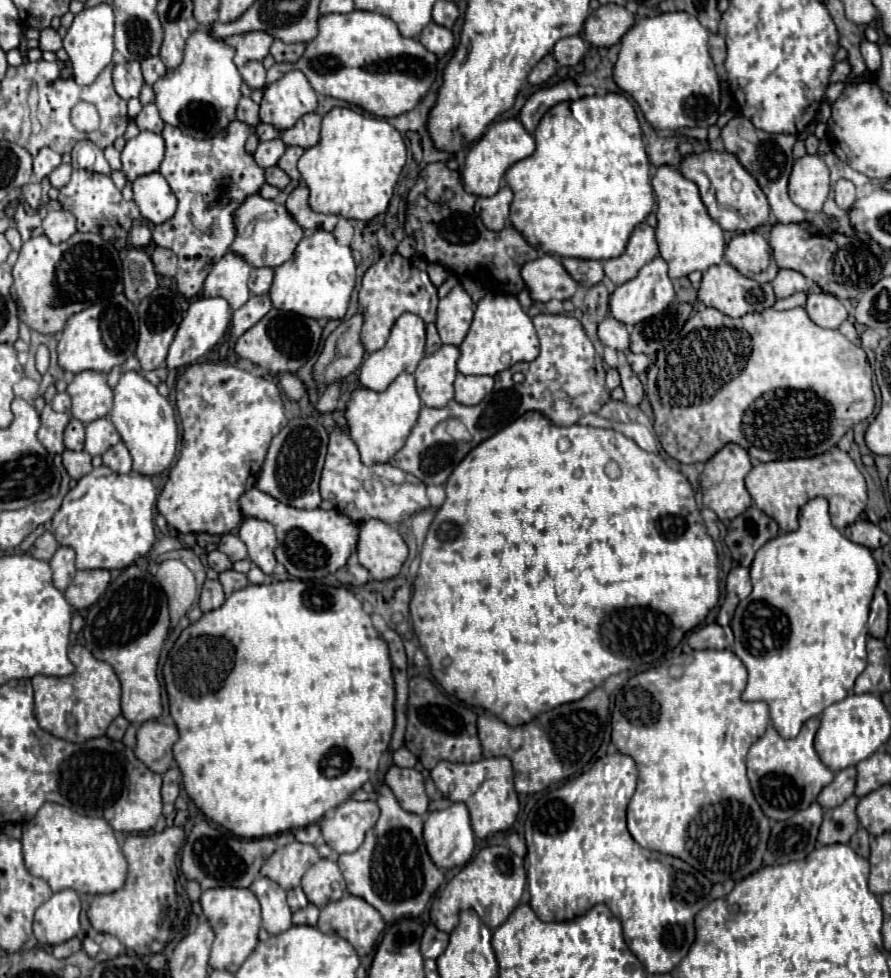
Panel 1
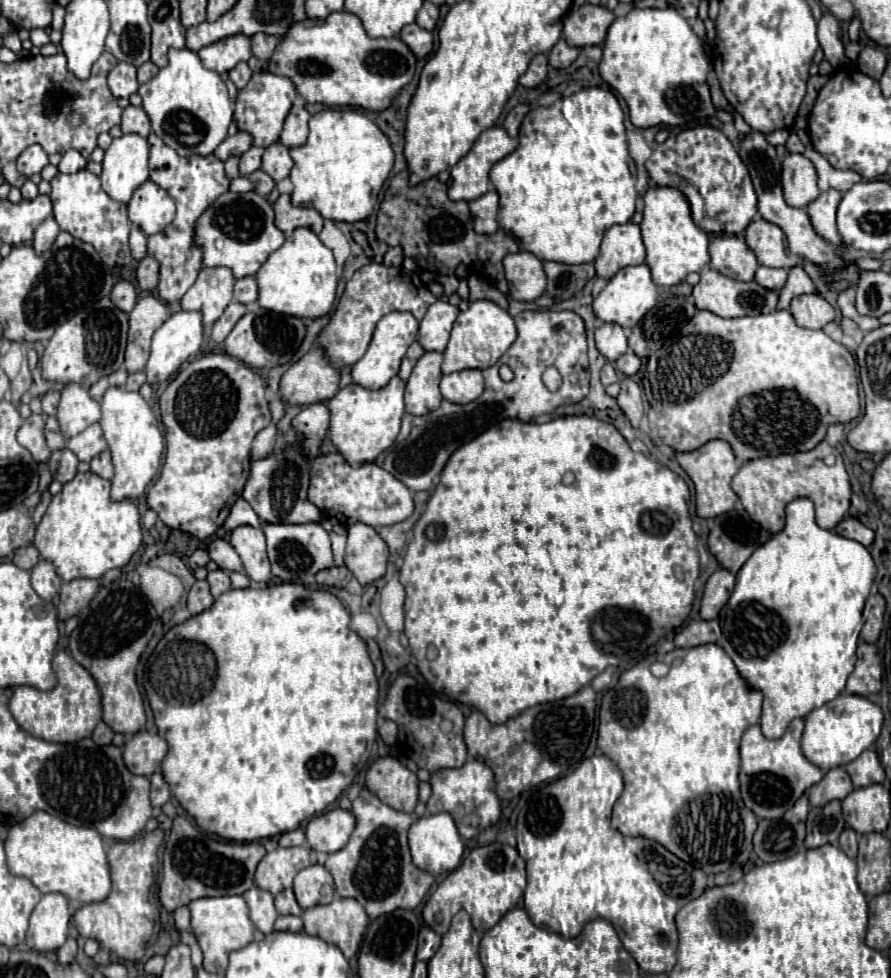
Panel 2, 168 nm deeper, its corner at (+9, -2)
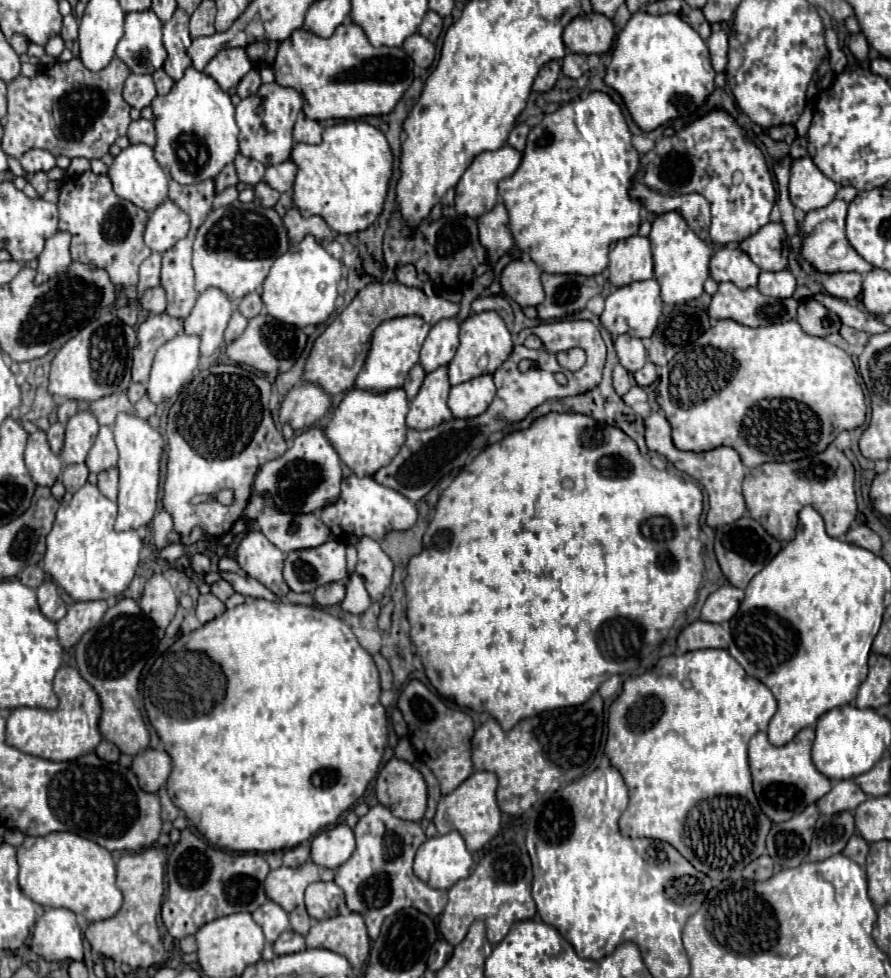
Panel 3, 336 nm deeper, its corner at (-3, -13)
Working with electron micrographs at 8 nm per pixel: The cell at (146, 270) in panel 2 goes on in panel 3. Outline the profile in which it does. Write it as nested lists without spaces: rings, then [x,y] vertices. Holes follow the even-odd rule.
[[[154,287],[154,289],[148,289],[142,299],[140,299],[140,305],[142,309],[146,309],[148,313],[156,315],[156,313],[162,313],[166,309],[166,293],[162,287]]]

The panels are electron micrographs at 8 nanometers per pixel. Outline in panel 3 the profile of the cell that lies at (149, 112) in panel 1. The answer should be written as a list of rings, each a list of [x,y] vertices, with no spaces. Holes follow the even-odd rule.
[[[142,117],[138,121],[132,121],[128,125],[128,139],[130,139],[130,143],[144,143],[144,145],[154,147],[154,143],[156,143],[154,123],[148,119],[142,119]]]

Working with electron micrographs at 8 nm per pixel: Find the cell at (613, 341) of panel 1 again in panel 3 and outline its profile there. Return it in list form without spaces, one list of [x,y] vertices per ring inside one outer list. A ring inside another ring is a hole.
[[[620,335],[614,339],[614,347],[618,353],[620,363],[630,371],[638,371],[646,363],[646,347],[640,339],[630,337],[630,335]]]

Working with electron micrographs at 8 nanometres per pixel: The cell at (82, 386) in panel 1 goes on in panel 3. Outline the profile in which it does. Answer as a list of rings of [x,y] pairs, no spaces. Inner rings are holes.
[[[78,411],[68,423],[66,423],[66,439],[64,447],[60,451],[60,459],[70,463],[84,463],[96,435],[98,435],[98,423],[92,417],[90,411]]]

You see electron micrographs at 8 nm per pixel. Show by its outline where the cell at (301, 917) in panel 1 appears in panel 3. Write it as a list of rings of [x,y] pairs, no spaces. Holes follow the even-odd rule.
[[[296,931],[282,933],[274,943],[274,955],[288,955],[288,953],[304,951],[304,949],[306,949],[304,937],[300,933],[296,933]]]

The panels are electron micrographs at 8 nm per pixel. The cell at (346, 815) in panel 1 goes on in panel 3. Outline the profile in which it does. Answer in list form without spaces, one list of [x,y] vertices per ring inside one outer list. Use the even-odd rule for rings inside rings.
[[[340,823],[340,825],[326,829],[326,831],[320,831],[312,839],[310,859],[318,867],[336,869],[344,861],[350,859],[354,847],[356,847],[356,841],[354,841],[352,829],[346,823]]]

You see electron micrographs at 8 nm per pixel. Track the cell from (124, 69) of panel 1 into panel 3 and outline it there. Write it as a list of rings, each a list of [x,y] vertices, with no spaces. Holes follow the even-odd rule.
[[[130,75],[124,83],[124,101],[134,107],[142,109],[152,103],[156,97],[156,87],[150,75]]]

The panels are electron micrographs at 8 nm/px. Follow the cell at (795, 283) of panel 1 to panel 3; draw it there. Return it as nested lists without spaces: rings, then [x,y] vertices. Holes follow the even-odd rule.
[[[788,269],[776,271],[776,273],[762,271],[758,277],[758,291],[762,295],[786,299],[786,297],[792,297],[794,289],[796,289],[796,279]]]

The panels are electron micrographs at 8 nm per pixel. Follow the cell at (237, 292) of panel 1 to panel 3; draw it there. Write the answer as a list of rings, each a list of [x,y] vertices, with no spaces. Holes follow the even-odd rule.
[[[220,289],[204,291],[192,313],[184,319],[184,333],[200,337],[200,355],[214,355],[224,343],[224,329],[230,321],[234,307]]]

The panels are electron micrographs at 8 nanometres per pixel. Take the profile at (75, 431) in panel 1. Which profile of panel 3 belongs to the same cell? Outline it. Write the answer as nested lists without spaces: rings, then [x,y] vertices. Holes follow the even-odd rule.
[[[52,423],[50,429],[46,431],[46,437],[48,437],[48,443],[50,443],[50,449],[54,453],[60,453],[62,449],[62,443],[64,443],[64,425],[62,423]]]

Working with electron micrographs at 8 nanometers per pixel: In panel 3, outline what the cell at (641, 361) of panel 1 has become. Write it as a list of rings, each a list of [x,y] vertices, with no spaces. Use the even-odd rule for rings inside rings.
[[[648,361],[642,369],[638,369],[636,373],[634,373],[634,379],[636,379],[636,383],[640,385],[640,387],[648,387],[648,385],[652,385],[654,381],[656,381],[656,365],[652,363],[652,361]]]

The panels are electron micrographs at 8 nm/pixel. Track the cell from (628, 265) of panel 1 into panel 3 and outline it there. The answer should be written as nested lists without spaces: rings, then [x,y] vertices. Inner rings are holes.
[[[634,235],[618,241],[616,247],[610,251],[608,271],[610,271],[608,281],[616,287],[652,279],[654,269],[652,269],[652,251],[648,237]]]

